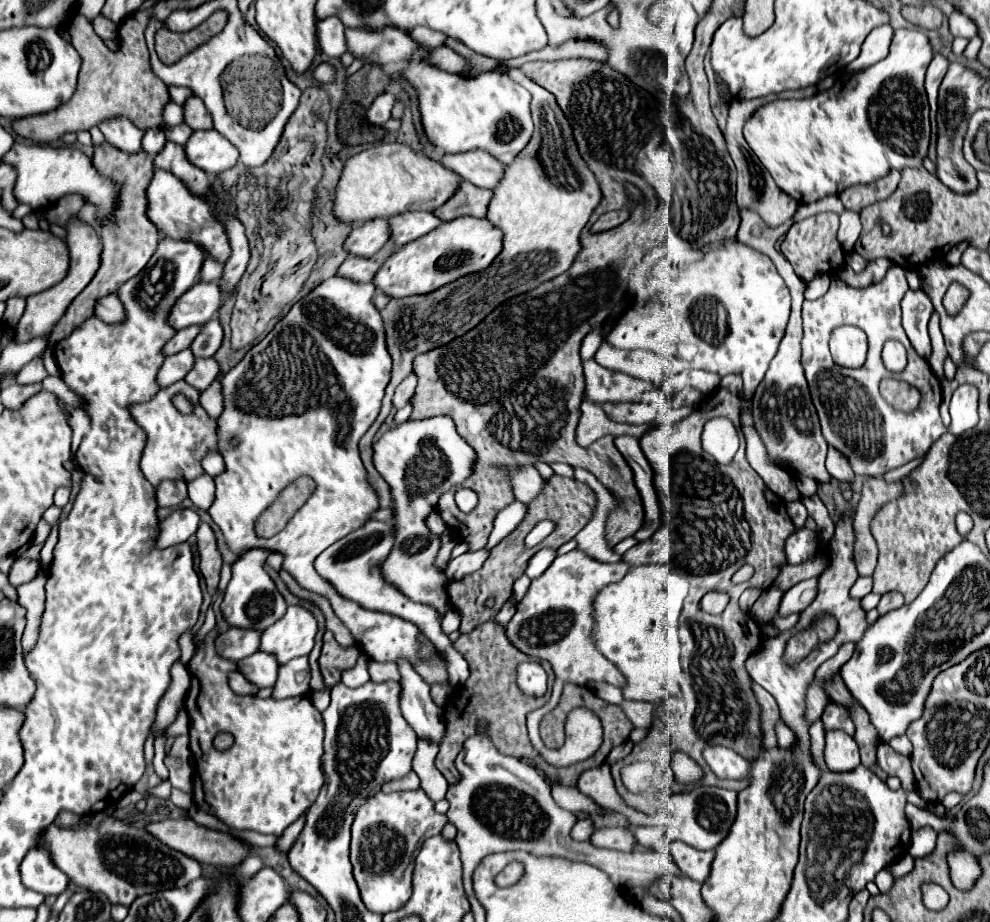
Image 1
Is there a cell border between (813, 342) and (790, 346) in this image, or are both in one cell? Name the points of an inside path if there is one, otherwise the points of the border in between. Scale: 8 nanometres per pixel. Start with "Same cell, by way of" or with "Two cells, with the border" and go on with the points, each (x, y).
Two cells, with the border (805, 299), (801, 309), (804, 331), (801, 343), (802, 364), (806, 380), (809, 384), (812, 402), (816, 407), (820, 422)

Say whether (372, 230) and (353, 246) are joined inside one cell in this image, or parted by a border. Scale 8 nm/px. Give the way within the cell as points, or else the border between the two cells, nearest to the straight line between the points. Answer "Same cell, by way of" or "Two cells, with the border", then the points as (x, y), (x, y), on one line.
Same cell, by way of (364, 242)

